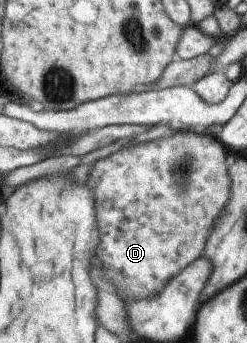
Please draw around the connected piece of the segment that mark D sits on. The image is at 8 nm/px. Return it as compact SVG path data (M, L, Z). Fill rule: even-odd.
M190 129L176 130L168 138L120 148L93 165L87 183L96 195L96 215L102 233L100 265L103 268L99 272L112 279L124 303L130 299L152 299L170 283L170 279L196 259L201 259L216 219L230 199L226 149L212 135Z

